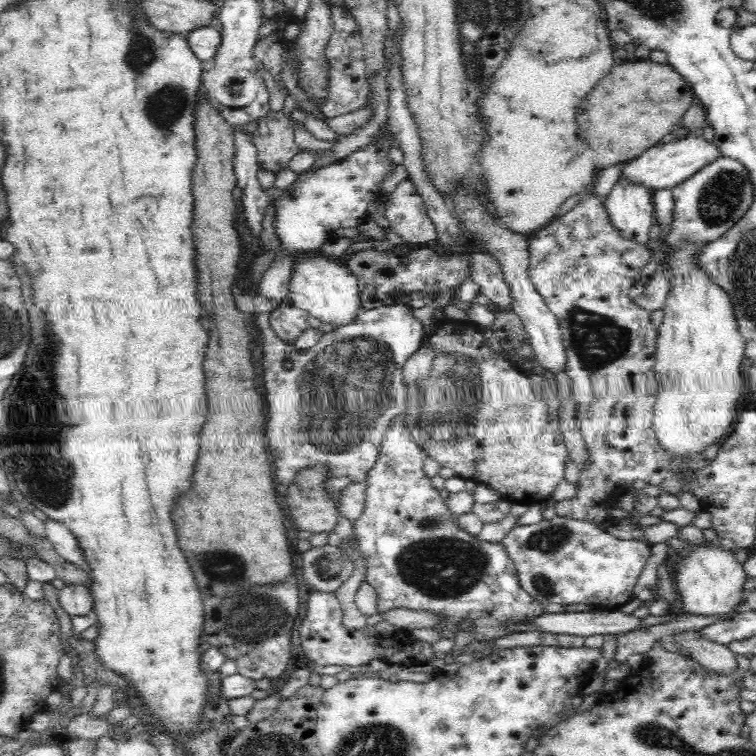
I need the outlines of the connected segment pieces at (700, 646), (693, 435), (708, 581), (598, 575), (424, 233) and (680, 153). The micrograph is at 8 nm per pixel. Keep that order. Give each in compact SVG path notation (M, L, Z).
M695 631L677 634L674 642L709 671L729 675L738 667L736 655L728 647L703 640Z
M678 244L678 250L674 250L674 256L672 256L672 260L670 260L670 266L674 268L674 272L676 272L676 280L674 280L674 290L672 290L672 294L668 294L667 298L665 299L665 306L664 306L664 320L662 321L662 324L657 327L657 340L656 340L656 352L655 352L655 365L654 365L654 372L655 372L655 381L657 382L657 396L656 400L653 404L653 427L657 434L657 440L658 443L662 444L662 448L665 448L665 452L669 452L670 456L673 458L673 460L678 460L678 457L681 458L681 460L684 460L684 457L688 457L690 455L696 454L696 452L702 452L704 448L708 448L714 444L714 442L720 442L722 438L726 438L728 434L730 434L730 430L733 430L733 424L735 420L738 418L738 406L740 398L742 398L742 390L743 390L743 384L742 384L742 374L740 373L740 365L743 364L743 358L745 355L745 344L743 341L743 338L741 337L741 333L738 330L737 327L737 319L735 317L735 314L733 313L733 305L732 302L730 302L729 295L725 293L724 290L721 289L720 286L717 285L717 283L714 283L712 279L709 278L709 275L705 274L705 271L702 271L700 269L700 265L698 265L698 257L696 258L696 264L692 264L688 258L696 252L696 248L686 248L686 250L679 250Z
M698 546L682 564L676 574L676 592L681 611L696 616L719 616L725 620L736 618L736 615L745 606L744 585L748 580L744 565L732 556L726 549Z
M552 515L538 524L514 528L502 541L507 554L516 568L516 575L522 590L532 595L538 602L545 604L590 604L598 610L613 611L633 598L633 591L652 551L652 543L646 538L624 540L606 531L603 526L592 522L574 520Z
M400 182L384 204L389 225L406 243L425 246L437 238L421 194L412 182Z
M688 136L682 140L674 142L660 143L643 151L622 171L623 180L631 184L644 185L646 188L671 189L673 186L684 182L686 178L694 176L696 172L702 170L707 163L714 162L715 159L722 158L718 146L714 141L708 141L702 136Z

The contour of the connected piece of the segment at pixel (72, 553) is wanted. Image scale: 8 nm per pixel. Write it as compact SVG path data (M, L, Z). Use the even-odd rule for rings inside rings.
M46 518L43 523L45 524L45 537L54 545L56 552L68 562L81 566L84 571L89 573L81 553L81 547L70 529L52 518Z

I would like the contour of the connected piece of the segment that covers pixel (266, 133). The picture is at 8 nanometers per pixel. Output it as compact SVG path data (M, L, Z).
M270 111L257 120L257 128L252 136L253 145L257 148L257 163L260 170L277 172L286 170L291 158L300 150L294 141L294 122L282 111Z

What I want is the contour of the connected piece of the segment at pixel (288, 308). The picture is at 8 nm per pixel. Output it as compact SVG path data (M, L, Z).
M282 304L269 313L269 325L282 342L294 345L300 334L304 334L304 330L308 328L306 321L309 317L305 310L291 304Z

